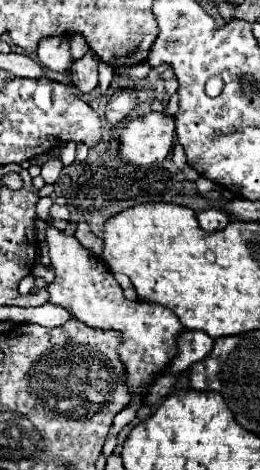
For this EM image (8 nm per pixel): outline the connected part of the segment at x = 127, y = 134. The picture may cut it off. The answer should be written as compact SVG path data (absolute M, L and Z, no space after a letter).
M151 112L127 122L121 134L121 156L133 166L159 164L169 154L175 136L175 116Z

